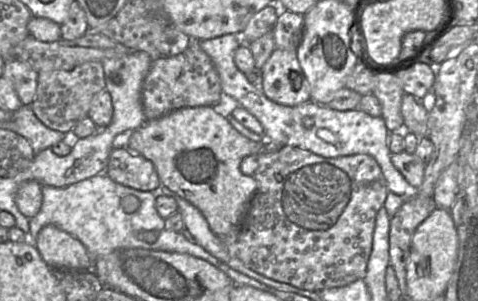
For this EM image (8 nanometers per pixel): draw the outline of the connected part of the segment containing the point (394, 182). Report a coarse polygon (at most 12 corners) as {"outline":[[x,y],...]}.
{"outline":[[240,34],[201,40],[222,92],[267,141],[326,158],[369,154],[390,192],[415,189],[391,162],[382,117],[270,100],[235,64]]}

